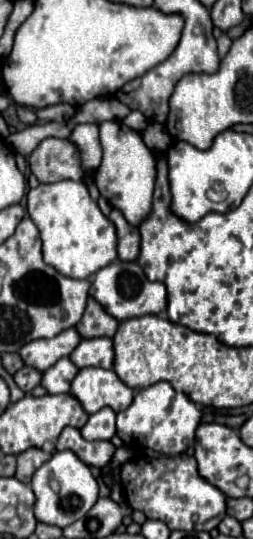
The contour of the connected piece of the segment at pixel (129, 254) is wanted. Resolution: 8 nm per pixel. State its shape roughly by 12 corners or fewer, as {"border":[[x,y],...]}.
{"border":[[120,210],[108,216],[118,232],[118,258],[140,256],[140,230]]}

